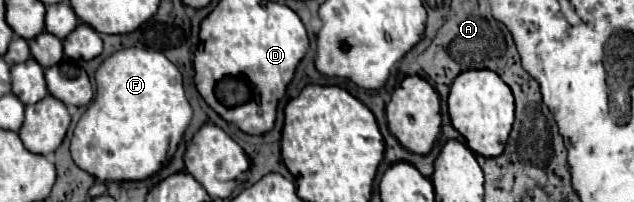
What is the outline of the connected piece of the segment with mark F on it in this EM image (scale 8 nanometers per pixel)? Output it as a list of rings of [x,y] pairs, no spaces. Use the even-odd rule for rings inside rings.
[[[142,48],[118,50],[106,58],[96,70],[96,98],[76,124],[70,152],[76,166],[86,170],[98,180],[146,180],[156,174],[170,158],[168,144],[172,144],[172,132],[184,132],[188,128],[188,100],[182,88],[182,74],[160,52]]]

